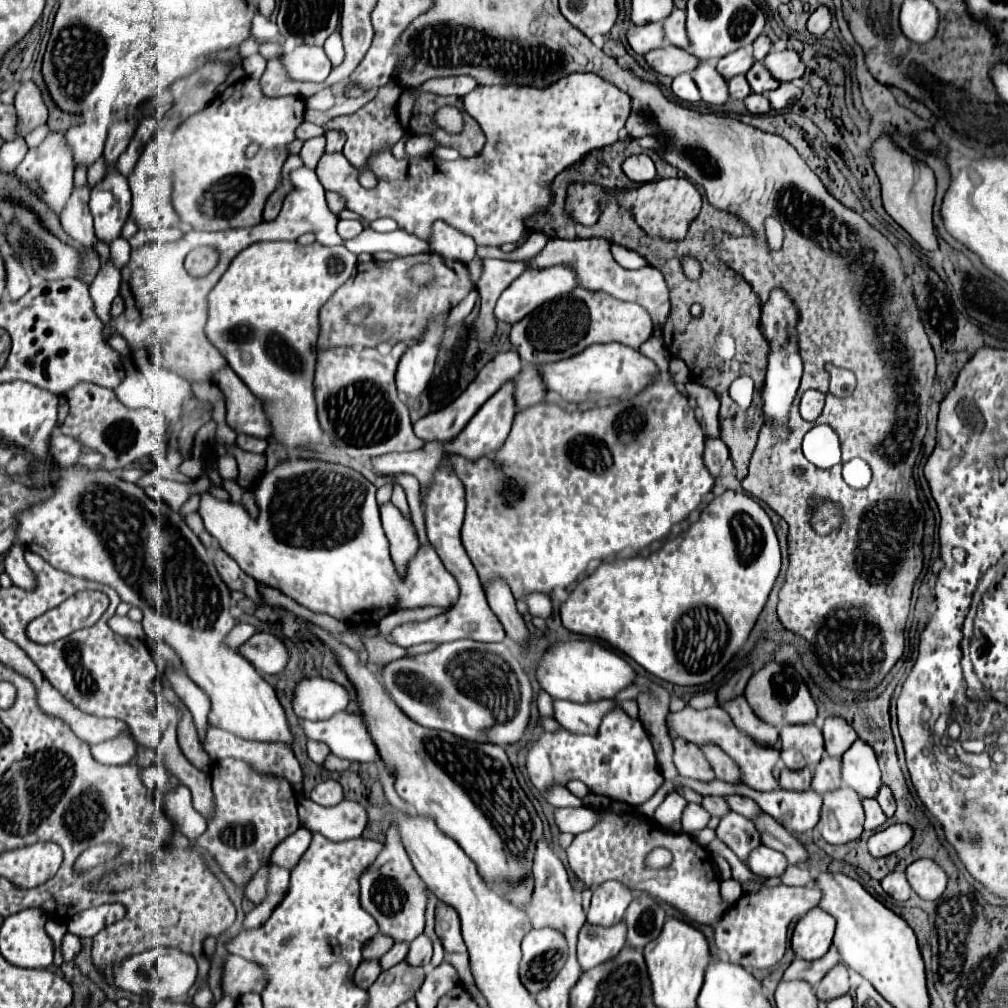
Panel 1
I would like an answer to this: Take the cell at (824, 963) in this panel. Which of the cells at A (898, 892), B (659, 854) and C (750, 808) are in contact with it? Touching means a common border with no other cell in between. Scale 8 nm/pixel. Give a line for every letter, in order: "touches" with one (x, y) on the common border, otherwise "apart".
A: apart
B: apart
C: apart

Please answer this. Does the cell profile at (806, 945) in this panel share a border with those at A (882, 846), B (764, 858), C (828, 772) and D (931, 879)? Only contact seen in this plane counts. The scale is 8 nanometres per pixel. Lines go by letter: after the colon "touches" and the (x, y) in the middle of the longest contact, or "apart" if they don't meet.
A: apart
B: apart
C: apart
D: apart

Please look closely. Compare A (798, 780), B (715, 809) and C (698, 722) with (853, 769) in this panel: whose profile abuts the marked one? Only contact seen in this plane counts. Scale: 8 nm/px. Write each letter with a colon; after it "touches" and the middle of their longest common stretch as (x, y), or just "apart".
A: apart
B: apart
C: apart

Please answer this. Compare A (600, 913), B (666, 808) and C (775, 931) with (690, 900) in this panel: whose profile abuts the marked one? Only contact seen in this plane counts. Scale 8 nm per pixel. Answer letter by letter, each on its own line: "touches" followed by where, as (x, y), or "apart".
A: touches (616, 881)
B: touches (659, 825)
C: touches (722, 916)

